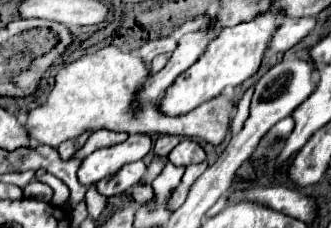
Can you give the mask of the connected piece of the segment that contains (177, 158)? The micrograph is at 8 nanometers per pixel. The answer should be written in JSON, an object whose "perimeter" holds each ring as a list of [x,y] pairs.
{"perimeter":[[[182,139],[172,151],[170,151],[170,155],[168,155],[168,159],[170,159],[170,163],[174,163],[174,165],[192,165],[192,163],[202,163],[204,159],[206,159],[206,155],[204,155],[204,149],[196,143],[196,141],[192,141],[192,139]]]}

